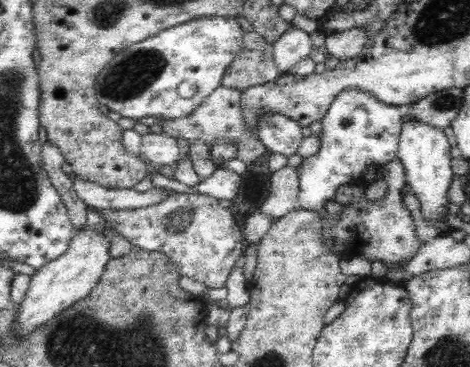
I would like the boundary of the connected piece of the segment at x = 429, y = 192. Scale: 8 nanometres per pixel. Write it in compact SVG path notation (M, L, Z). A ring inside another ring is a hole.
M412 117L409 121L404 121L399 137L397 157L405 166L405 179L416 193L421 213L430 223L441 228L441 219L449 215L445 210L445 205L449 202L445 198L445 191L449 187L451 177L454 174L451 169L449 150L451 149L447 131L437 128L419 118Z

